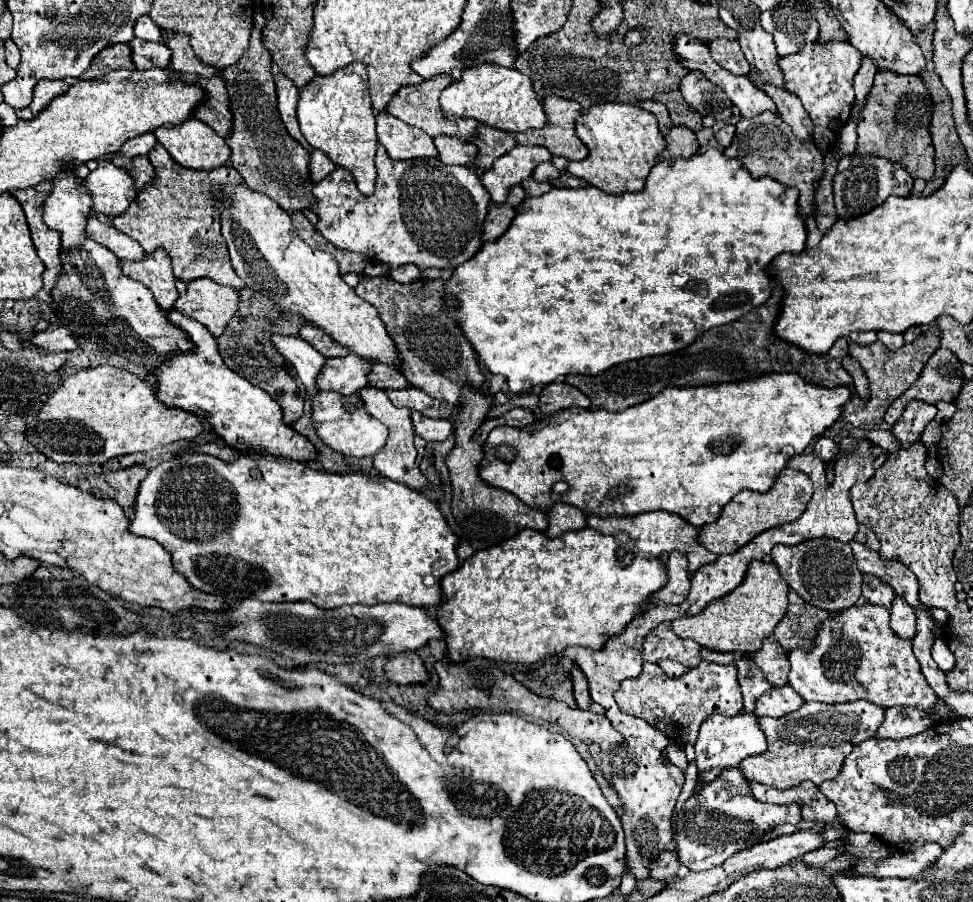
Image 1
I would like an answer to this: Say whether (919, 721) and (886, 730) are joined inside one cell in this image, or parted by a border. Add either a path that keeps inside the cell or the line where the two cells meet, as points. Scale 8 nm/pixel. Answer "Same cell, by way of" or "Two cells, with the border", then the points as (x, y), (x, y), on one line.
Same cell, by way of (903, 728)

